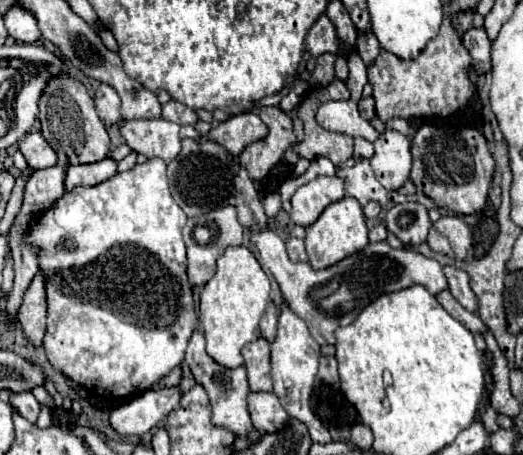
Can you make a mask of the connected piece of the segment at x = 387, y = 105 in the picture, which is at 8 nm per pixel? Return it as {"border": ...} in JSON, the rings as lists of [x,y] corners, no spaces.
{"border":[[[444,16],[442,20],[438,36],[432,38],[422,50],[422,54],[414,60],[402,60],[382,48],[374,64],[368,66],[368,82],[374,88],[376,116],[382,122],[388,122],[392,118],[414,120],[432,116],[452,116],[468,104],[476,90],[468,76],[470,64],[472,56],[462,46],[462,38],[458,36],[458,32],[454,32],[454,26],[450,24],[448,16]]]}

